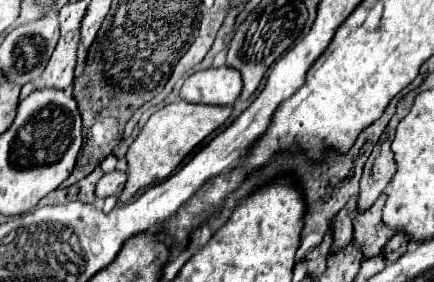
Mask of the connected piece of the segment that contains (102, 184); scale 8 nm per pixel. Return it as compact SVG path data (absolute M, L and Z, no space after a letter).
M112 171L98 181L96 197L106 199L110 195L118 195L118 193L122 193L124 185L126 185L126 173L124 171Z

